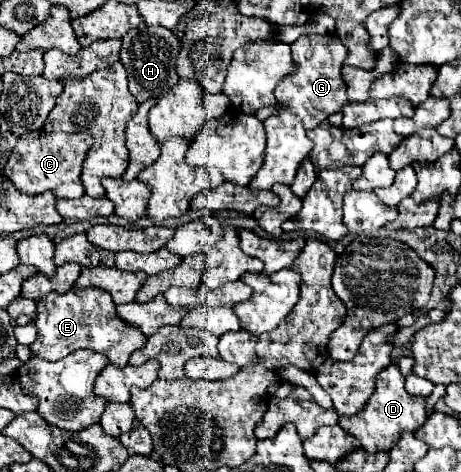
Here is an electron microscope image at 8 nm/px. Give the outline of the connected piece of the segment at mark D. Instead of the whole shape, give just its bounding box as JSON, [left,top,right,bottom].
[340,364,426,454]

